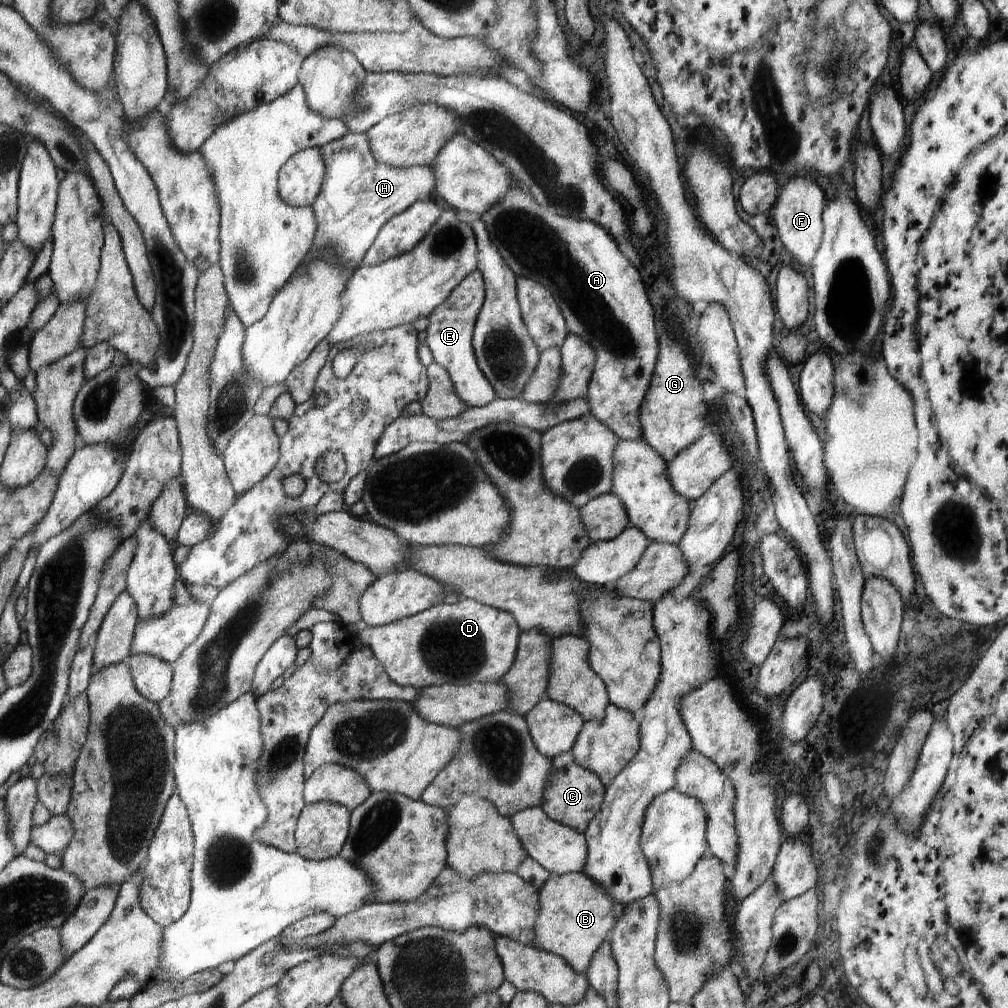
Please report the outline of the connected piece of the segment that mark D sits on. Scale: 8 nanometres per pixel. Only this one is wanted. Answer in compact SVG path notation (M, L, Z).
M461 597L454 604L432 606L422 613L403 618L384 626L361 625L358 630L359 639L369 645L376 658L383 663L387 674L400 686L428 688L443 684L464 686L471 682L496 682L510 672L515 658L518 656L519 637L522 630L515 616L474 599Z

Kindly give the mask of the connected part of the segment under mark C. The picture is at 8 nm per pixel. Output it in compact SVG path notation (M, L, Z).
M572 753L560 754L552 759L552 763L551 777L547 780L548 788L544 790L541 809L556 822L586 833L588 825L603 806L606 787L599 775L577 763Z

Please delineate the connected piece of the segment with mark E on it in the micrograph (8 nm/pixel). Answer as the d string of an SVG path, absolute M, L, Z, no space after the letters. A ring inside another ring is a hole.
M476 270L475 273L468 274L468 282L464 282L464 286L460 286L460 290L452 294L452 298L447 298L448 302L444 302L444 306L440 306L436 314L428 317L428 328L423 334L424 343L432 352L434 363L447 369L452 382L455 383L455 390L467 403L467 408L490 405L496 398L495 387L488 382L486 375L482 374L472 346L478 312L482 310L486 300L485 286L482 282L483 274L480 274L480 271Z

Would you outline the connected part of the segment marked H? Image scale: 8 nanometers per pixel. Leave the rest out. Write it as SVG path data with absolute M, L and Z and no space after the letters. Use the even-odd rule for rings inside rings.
M348 132L346 136L329 142L319 150L323 152L326 162L326 180L312 206L318 220L318 232L300 266L302 268L328 252L332 256L340 256L340 260L344 260L348 266L357 268L383 226L392 217L410 209L415 202L431 200L439 184L434 167L396 168L380 163L371 150L368 133Z

